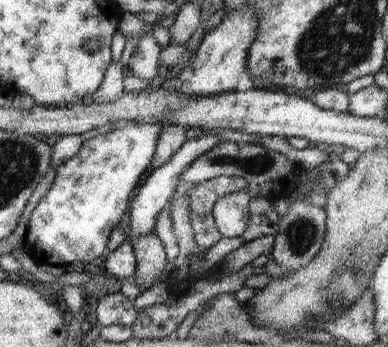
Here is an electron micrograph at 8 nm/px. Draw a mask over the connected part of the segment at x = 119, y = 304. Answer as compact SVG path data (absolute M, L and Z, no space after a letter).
M119 291L100 298L96 306L96 316L102 326L121 324L131 327L136 320L139 320L140 314L137 310L134 303Z

